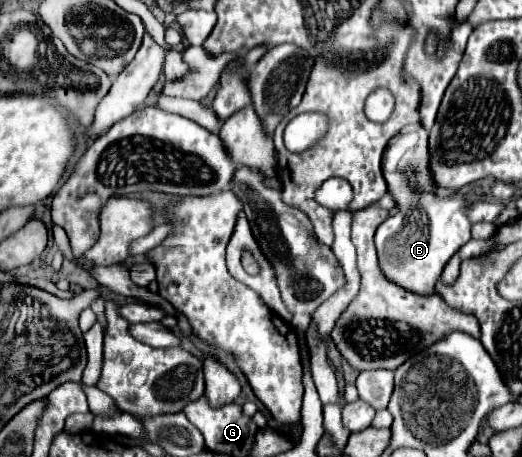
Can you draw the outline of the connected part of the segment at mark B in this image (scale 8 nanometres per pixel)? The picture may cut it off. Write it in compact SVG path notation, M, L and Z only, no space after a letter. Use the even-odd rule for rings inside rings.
M409 125L391 139L383 153L383 173L389 193L399 213L381 223L375 233L375 247L383 273L397 285L419 295L433 293L445 263L471 239L471 221L467 209L471 203L485 201L487 195L453 195L439 197L433 189L427 153L429 131L421 125Z

